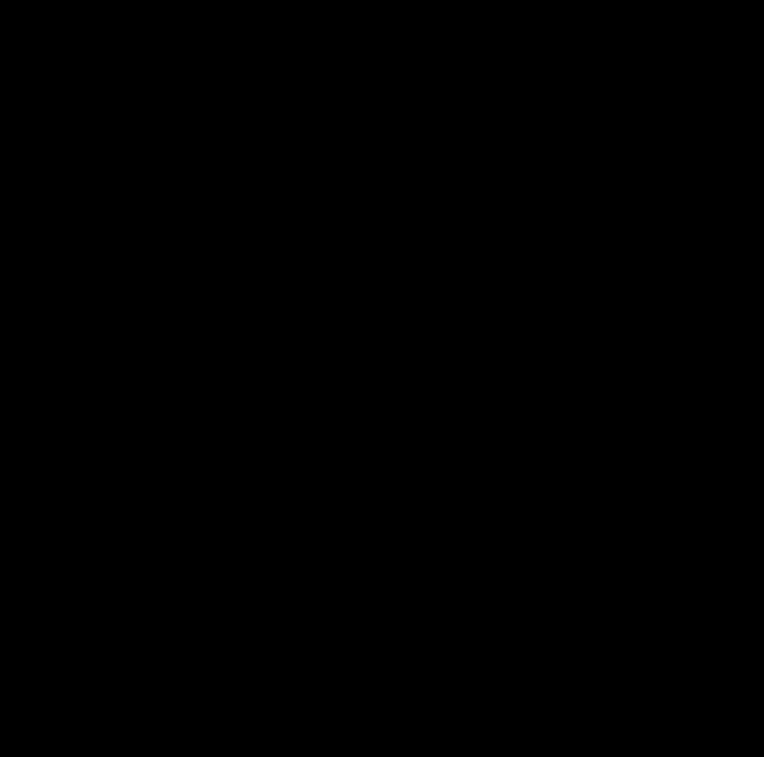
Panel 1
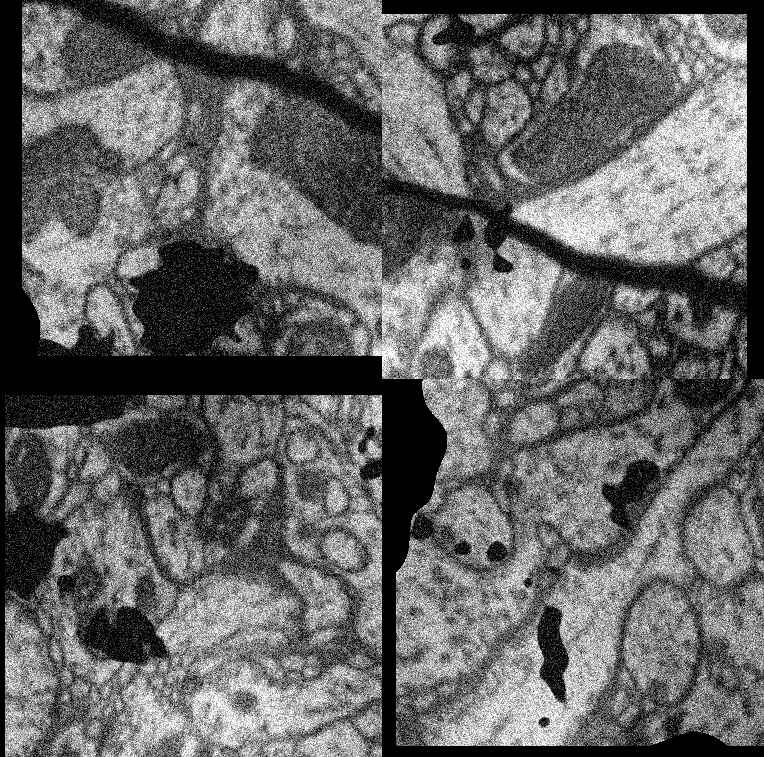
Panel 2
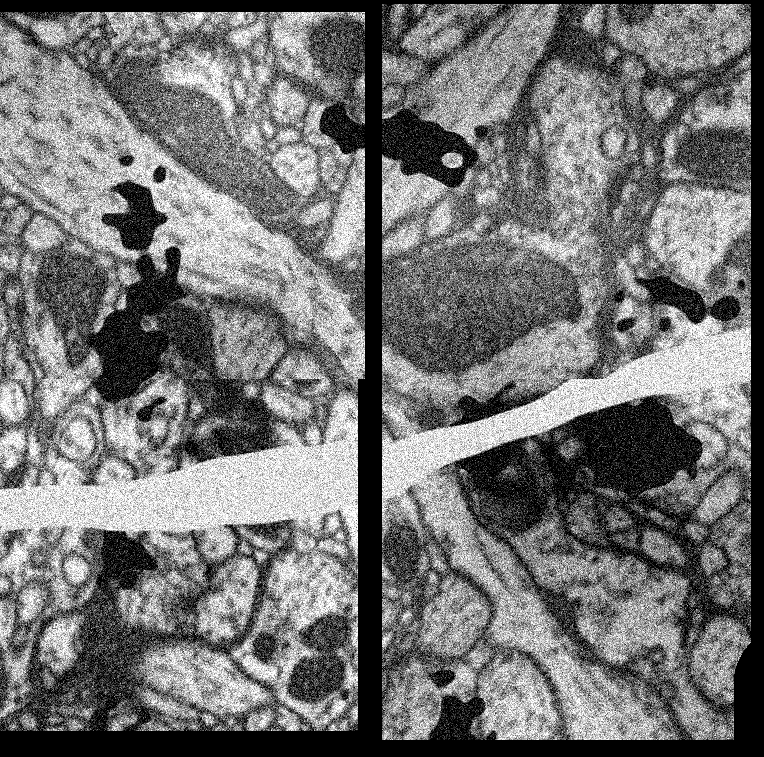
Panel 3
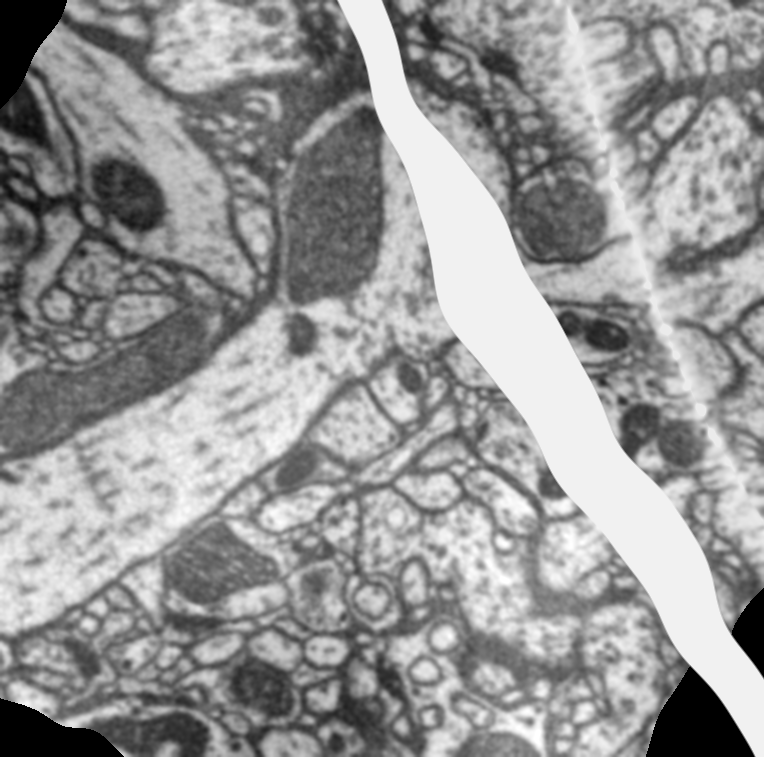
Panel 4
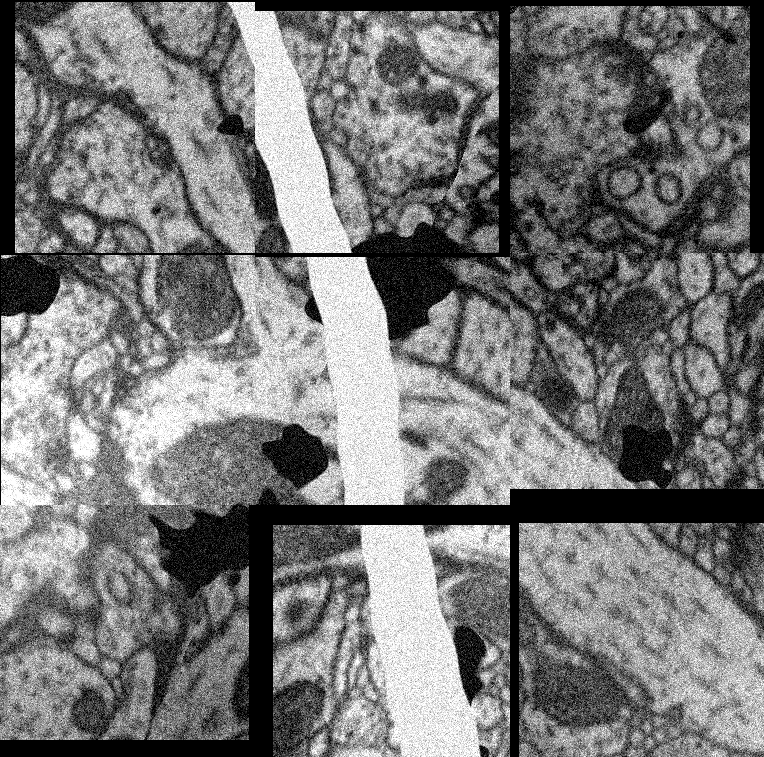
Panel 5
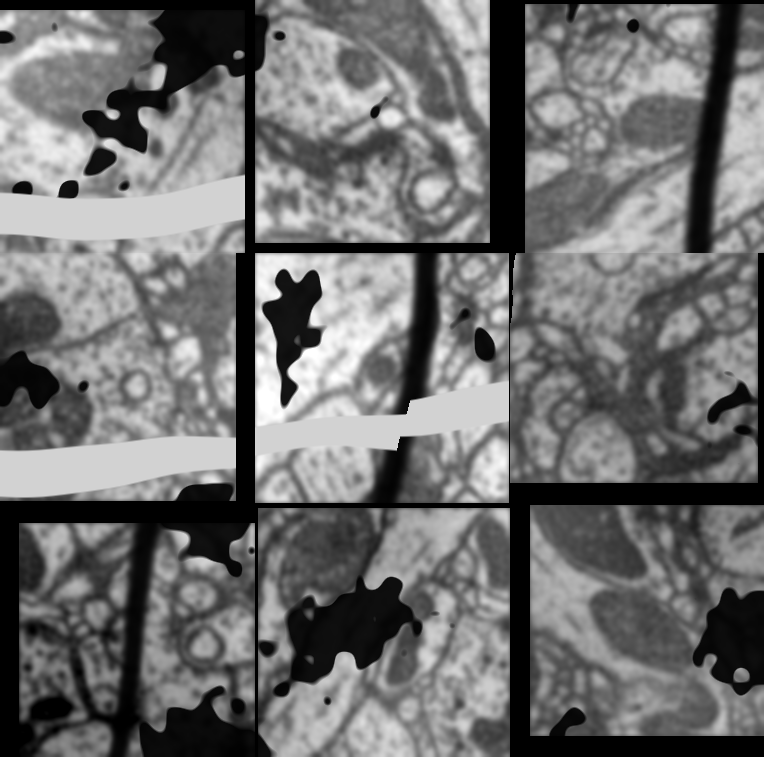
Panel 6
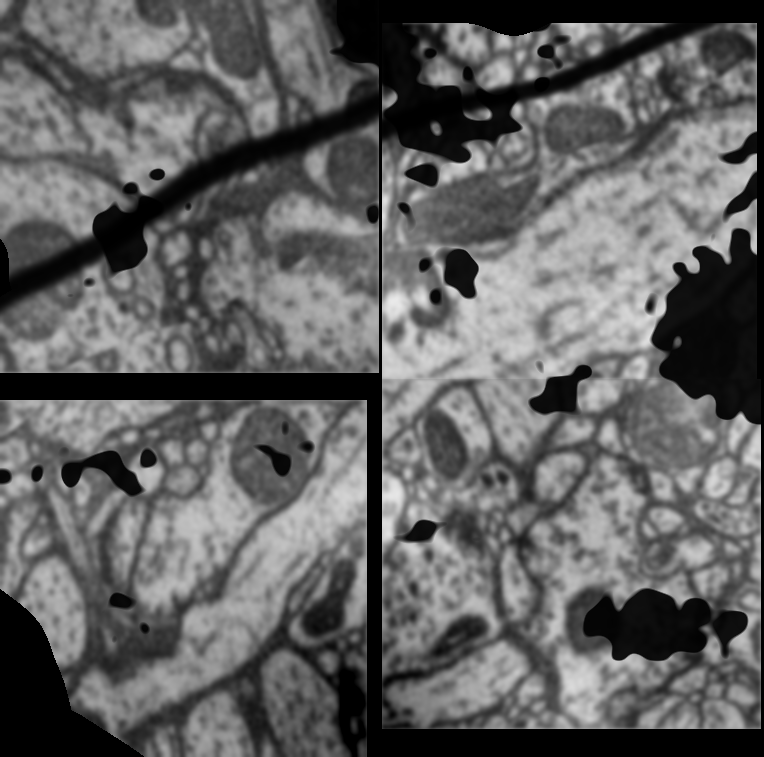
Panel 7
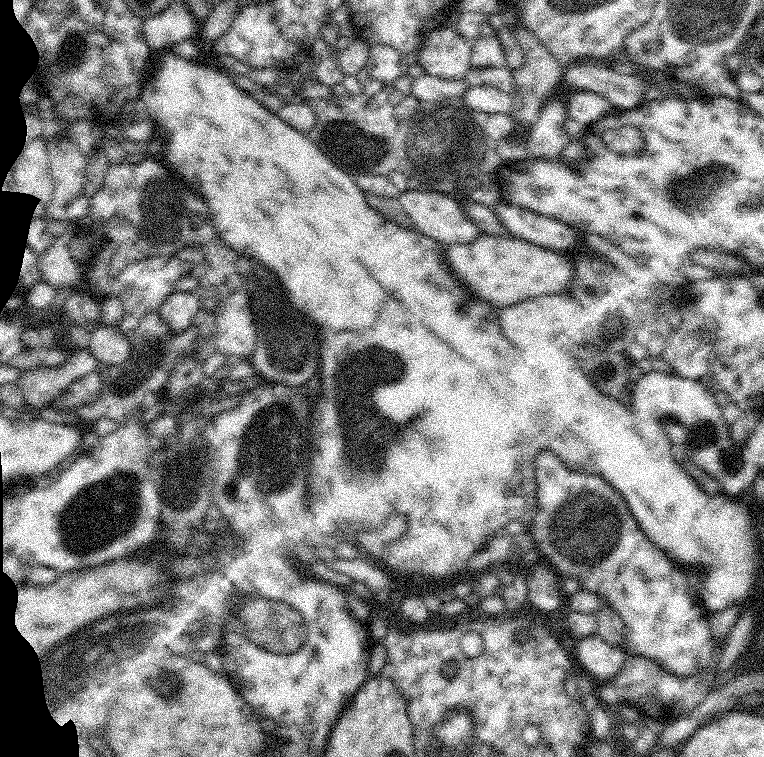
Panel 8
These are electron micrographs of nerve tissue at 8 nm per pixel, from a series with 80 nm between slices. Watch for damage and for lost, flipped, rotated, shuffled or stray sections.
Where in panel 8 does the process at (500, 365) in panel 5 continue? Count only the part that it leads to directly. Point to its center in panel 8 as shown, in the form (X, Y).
(499, 270)

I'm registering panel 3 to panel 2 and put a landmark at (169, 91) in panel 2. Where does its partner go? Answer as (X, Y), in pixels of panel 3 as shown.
(664, 218)

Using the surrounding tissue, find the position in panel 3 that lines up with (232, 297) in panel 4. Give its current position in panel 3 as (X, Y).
(331, 231)

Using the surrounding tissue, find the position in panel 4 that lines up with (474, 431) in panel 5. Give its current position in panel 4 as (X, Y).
(321, 380)

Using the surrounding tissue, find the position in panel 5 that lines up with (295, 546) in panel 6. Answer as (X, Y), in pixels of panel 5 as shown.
(167, 312)

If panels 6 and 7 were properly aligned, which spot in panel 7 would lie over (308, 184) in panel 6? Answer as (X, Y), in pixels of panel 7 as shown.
(90, 119)

